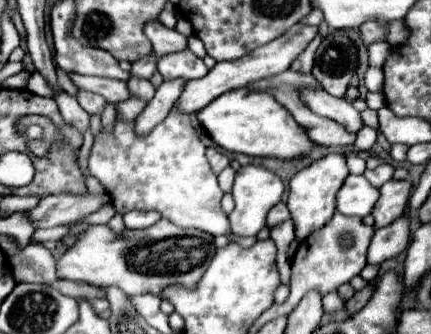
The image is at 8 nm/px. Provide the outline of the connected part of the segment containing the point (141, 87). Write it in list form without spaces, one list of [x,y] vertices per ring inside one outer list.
[[[131,76],[127,84],[129,84],[129,90],[133,92],[133,96],[137,96],[137,98],[151,100],[151,96],[155,94],[155,88],[153,88],[153,84],[149,80],[139,80],[137,76]]]

